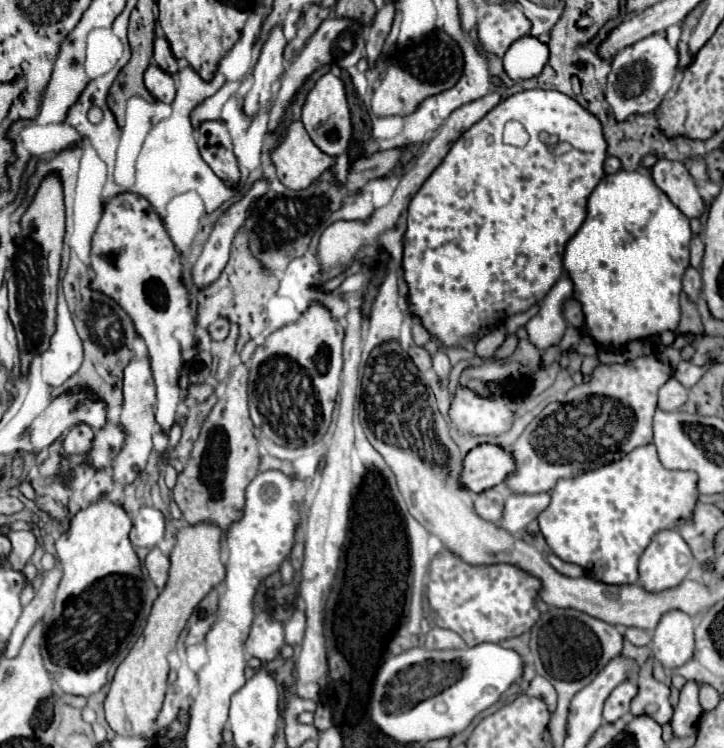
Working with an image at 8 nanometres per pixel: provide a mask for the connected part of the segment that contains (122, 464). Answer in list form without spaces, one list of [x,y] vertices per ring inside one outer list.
[[[147,356],[133,358],[123,370],[123,410],[121,410],[121,420],[119,420],[127,432],[127,440],[115,458],[117,464],[113,466],[113,476],[121,484],[129,484],[137,478],[137,474],[147,464],[149,452],[153,450],[153,444],[151,444],[151,432],[155,426],[153,402],[155,402],[155,382],[153,382],[149,358]]]

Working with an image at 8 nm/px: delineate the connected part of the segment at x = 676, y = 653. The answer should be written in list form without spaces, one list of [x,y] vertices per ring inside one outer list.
[[[667,612],[655,628],[651,654],[665,670],[683,666],[693,656],[693,618],[685,612]]]

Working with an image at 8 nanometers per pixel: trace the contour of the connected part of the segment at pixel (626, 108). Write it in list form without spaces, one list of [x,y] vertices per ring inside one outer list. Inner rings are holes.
[[[651,34],[627,46],[623,52],[633,52],[633,60],[623,62],[623,80],[619,84],[613,78],[607,84],[607,88],[615,88],[615,94],[611,98],[611,110],[617,120],[625,120],[631,114],[653,114],[673,86],[679,66],[679,52],[669,46],[663,34]],[[651,92],[655,92],[655,96],[651,96]]]

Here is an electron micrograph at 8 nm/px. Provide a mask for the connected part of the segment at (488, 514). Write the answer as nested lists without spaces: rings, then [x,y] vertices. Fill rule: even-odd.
[[[501,486],[489,488],[475,498],[475,510],[481,518],[489,522],[499,522],[499,516],[503,516],[503,504],[505,504],[505,492]]]

